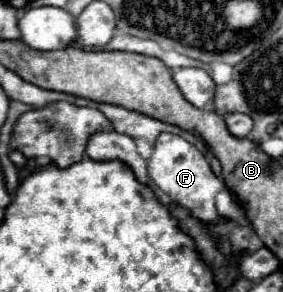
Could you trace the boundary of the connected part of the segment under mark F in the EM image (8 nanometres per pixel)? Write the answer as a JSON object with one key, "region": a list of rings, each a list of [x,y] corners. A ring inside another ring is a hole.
{"region":[[[161,133],[161,137],[155,141],[155,153],[147,165],[147,173],[157,191],[161,191],[169,203],[191,211],[201,223],[209,225],[221,219],[215,209],[215,195],[225,189],[225,183],[211,171],[205,155],[185,139],[173,133]]]}

